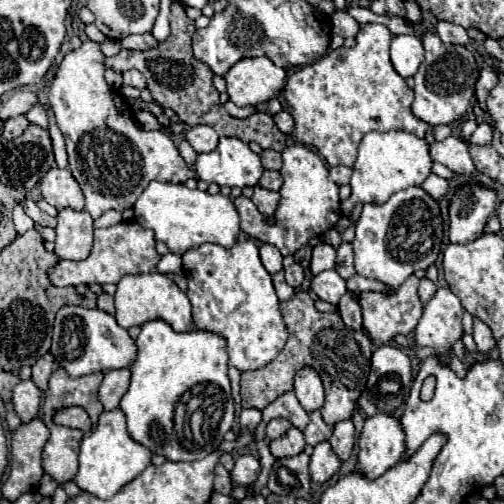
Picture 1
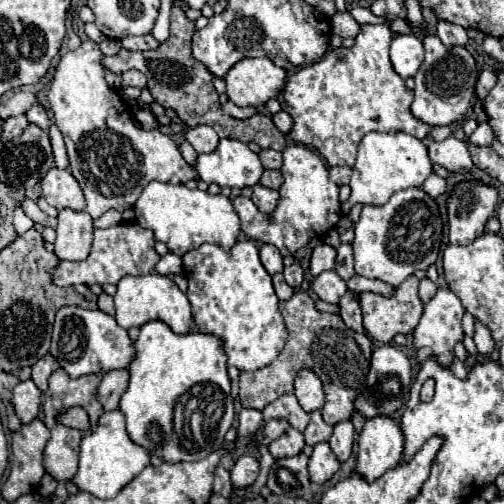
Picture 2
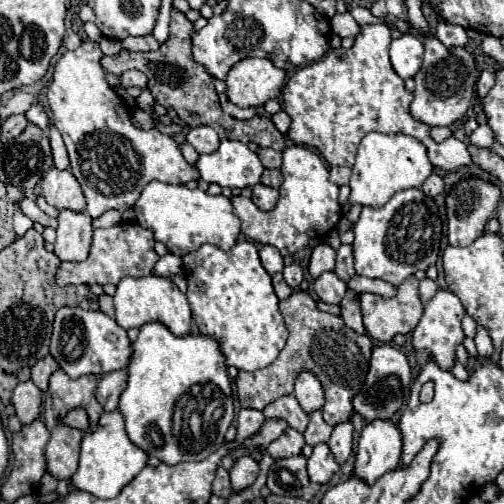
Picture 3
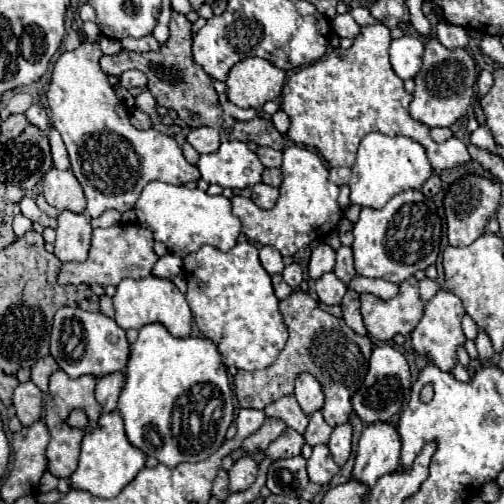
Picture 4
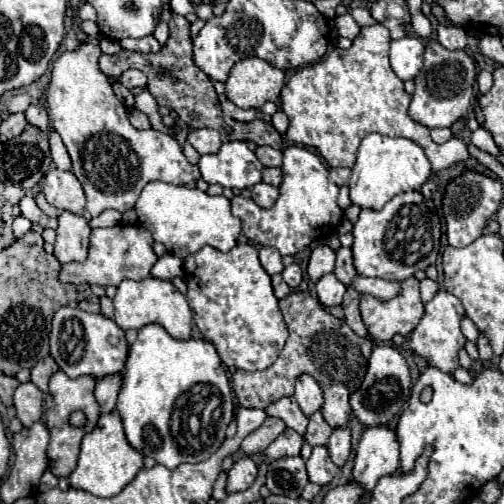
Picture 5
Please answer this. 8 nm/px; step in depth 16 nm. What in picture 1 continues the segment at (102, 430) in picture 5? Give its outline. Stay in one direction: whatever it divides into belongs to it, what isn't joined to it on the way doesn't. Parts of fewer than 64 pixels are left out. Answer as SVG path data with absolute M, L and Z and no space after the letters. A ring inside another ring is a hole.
M120 408L104 412L100 416L98 428L82 438L80 444L80 468L78 474L74 476L74 482L78 484L80 490L90 492L98 498L112 498L124 484L134 480L148 464L150 464L152 452L144 448L142 444L136 444L126 430L126 420L124 412Z

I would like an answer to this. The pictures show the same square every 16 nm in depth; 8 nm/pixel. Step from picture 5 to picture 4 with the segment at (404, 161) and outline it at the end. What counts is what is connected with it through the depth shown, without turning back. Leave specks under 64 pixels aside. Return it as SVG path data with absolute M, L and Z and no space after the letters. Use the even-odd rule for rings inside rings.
M372 132L364 136L358 148L356 164L352 166L350 178L350 202L362 208L382 208L392 196L404 190L420 190L422 184L432 176L430 160L414 140L406 136L384 136Z

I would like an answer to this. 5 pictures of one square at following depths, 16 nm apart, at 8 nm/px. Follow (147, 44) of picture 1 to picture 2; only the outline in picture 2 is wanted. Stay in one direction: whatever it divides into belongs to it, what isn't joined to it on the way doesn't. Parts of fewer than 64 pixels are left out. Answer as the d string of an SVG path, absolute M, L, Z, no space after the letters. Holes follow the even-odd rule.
M152 34L146 36L128 36L122 40L122 48L126 50L156 50L160 44Z

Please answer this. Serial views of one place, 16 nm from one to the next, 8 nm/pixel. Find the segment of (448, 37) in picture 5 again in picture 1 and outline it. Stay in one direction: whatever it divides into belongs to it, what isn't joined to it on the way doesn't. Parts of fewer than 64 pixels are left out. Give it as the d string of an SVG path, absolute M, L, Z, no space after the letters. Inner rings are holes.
M438 22L436 34L440 36L440 40L444 44L462 44L464 46L470 40L466 30L462 26L458 26L458 24L452 24L452 22Z

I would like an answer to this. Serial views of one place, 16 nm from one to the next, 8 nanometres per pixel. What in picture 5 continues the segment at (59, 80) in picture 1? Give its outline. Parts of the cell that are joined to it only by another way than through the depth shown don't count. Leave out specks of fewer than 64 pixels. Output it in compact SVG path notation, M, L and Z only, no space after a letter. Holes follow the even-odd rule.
M86 42L74 52L64 52L54 62L52 78L50 78L48 92L46 92L52 128L62 136L62 142L68 148L68 154L72 158L72 172L76 174L76 178L80 180L80 184L86 192L86 200L88 200L86 210L90 212L90 216L98 216L108 208L114 208L118 212L126 212L126 210L134 208L142 188L148 182L160 180L160 182L170 182L170 184L188 184L188 182L196 182L200 178L198 166L192 166L186 160L182 146L176 142L174 136L158 132L158 130L154 134L152 128L136 130L130 124L126 106L114 96L108 78L98 68L100 54L102 54L102 50L96 42Z

